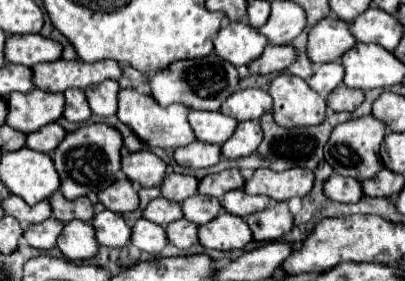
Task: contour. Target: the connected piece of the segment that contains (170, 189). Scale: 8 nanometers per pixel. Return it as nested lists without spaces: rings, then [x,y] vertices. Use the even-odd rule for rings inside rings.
[[[170,174],[160,184],[160,192],[166,200],[184,202],[186,198],[198,192],[198,180],[188,174]]]

